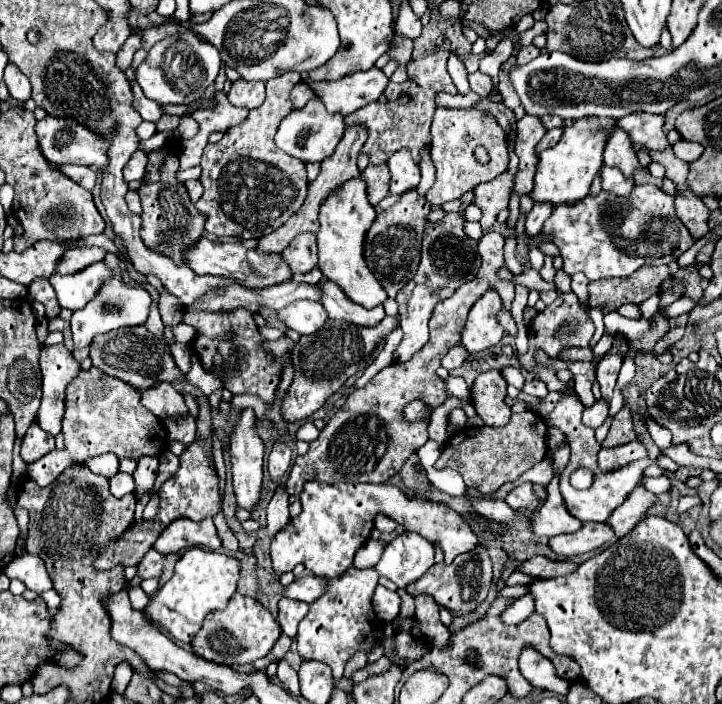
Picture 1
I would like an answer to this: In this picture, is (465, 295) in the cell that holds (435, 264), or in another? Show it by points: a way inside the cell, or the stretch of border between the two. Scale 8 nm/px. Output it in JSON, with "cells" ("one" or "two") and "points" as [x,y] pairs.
{"cells":"two","points":[[429,336],[429,321],[434,308],[442,300],[452,296],[460,286],[476,277],[482,265],[482,259],[479,257],[478,252],[479,241]]}

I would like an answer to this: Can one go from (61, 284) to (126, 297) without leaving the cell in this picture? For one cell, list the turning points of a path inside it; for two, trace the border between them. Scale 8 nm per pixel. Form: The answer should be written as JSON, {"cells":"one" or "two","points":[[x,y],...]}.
{"cells":"two","points":[[74,311],[81,310],[86,306],[90,300],[96,297],[99,289],[107,281],[110,281],[111,277],[115,276],[115,272],[105,259]]}

